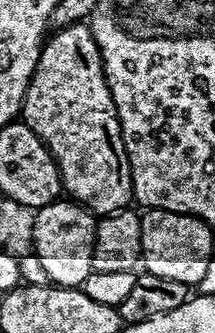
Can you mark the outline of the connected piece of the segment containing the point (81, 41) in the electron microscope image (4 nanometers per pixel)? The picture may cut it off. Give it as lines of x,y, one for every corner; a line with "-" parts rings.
87,22
71,23
68,27
62,27
53,30
47,36
46,42
40,48
40,56
38,57
38,65
32,74
30,85
24,94
24,105
22,108
22,122
30,129
34,129
34,133
45,143
48,151
54,157
54,161
60,170
60,181
63,190
66,192
69,200
75,201
84,207
86,210
92,212
97,217
105,215
113,215
115,211
123,211
133,202
134,196
132,193
132,170
128,164
128,154
126,153
126,145
122,141
122,129
120,122
116,116
116,106
112,100
112,94
108,88
108,82
104,76
104,66
102,65
102,57
98,45
92,36
92,28

